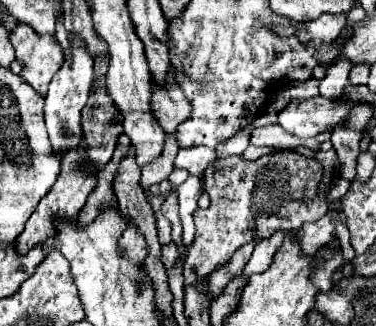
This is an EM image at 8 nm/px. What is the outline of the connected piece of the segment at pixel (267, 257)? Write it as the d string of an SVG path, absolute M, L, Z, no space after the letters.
M275 232L271 238L267 238L267 240L261 240L257 246L255 246L255 250L253 250L253 256L251 256L251 260L247 262L247 266L245 266L245 270L243 270L243 274L245 274L245 278L249 278L251 274L257 274L257 272L265 272L269 266L271 266L271 262L273 262L273 258L275 258L275 250L279 250L279 246L281 246L281 242L283 242L283 238L285 236L295 236L297 232Z

